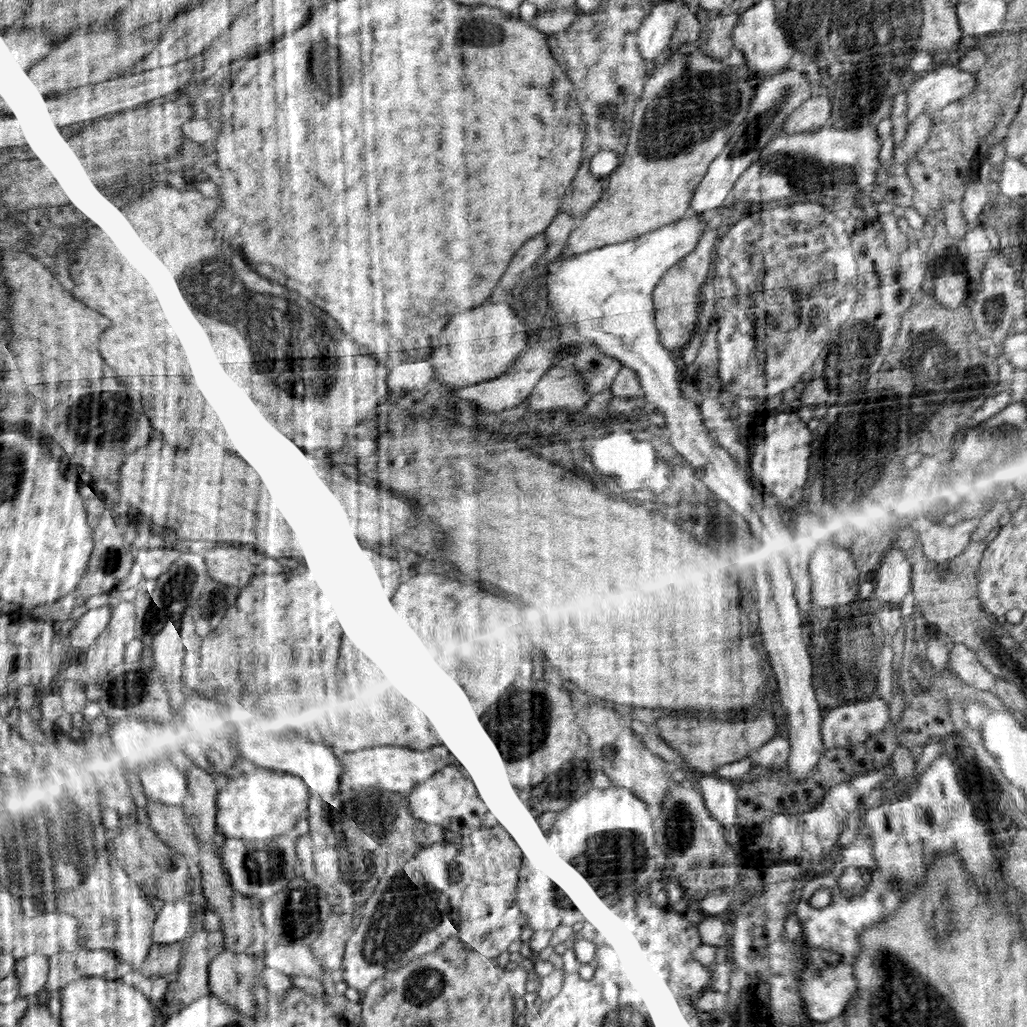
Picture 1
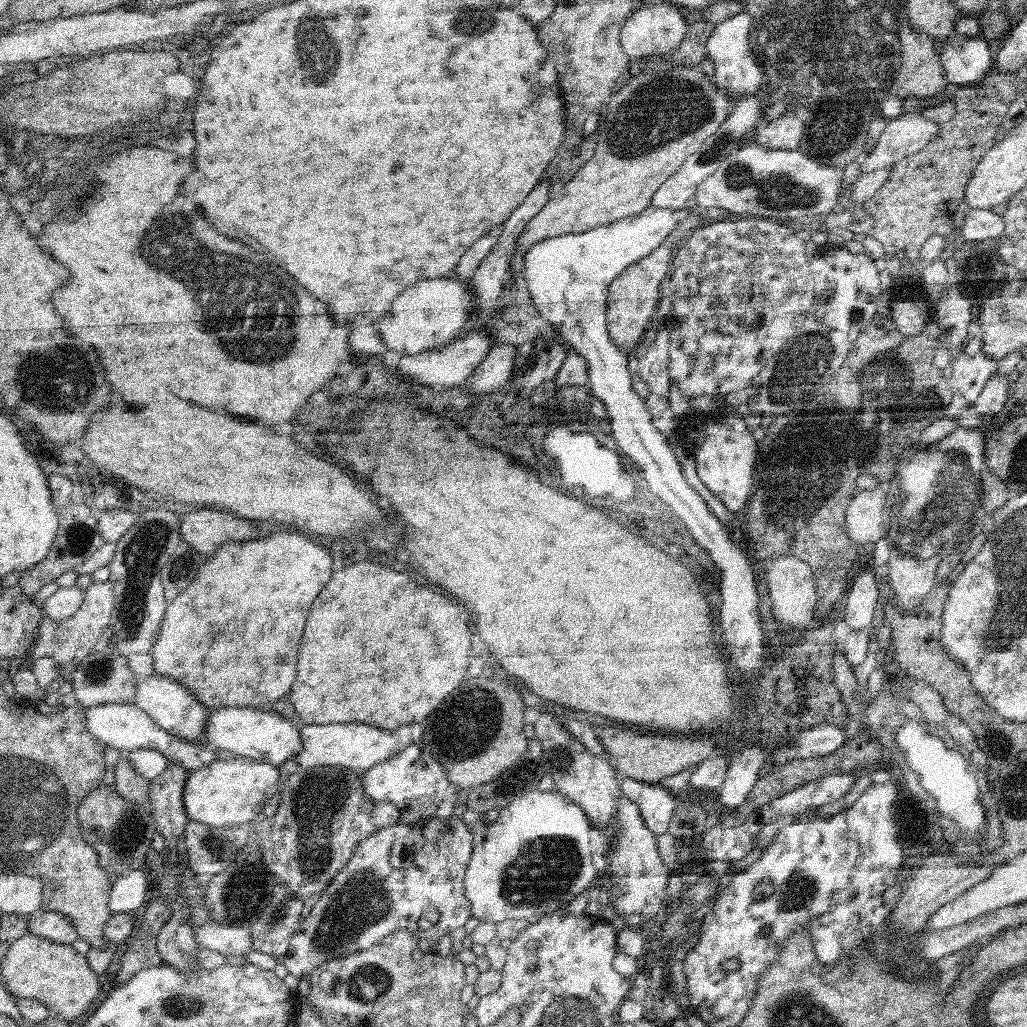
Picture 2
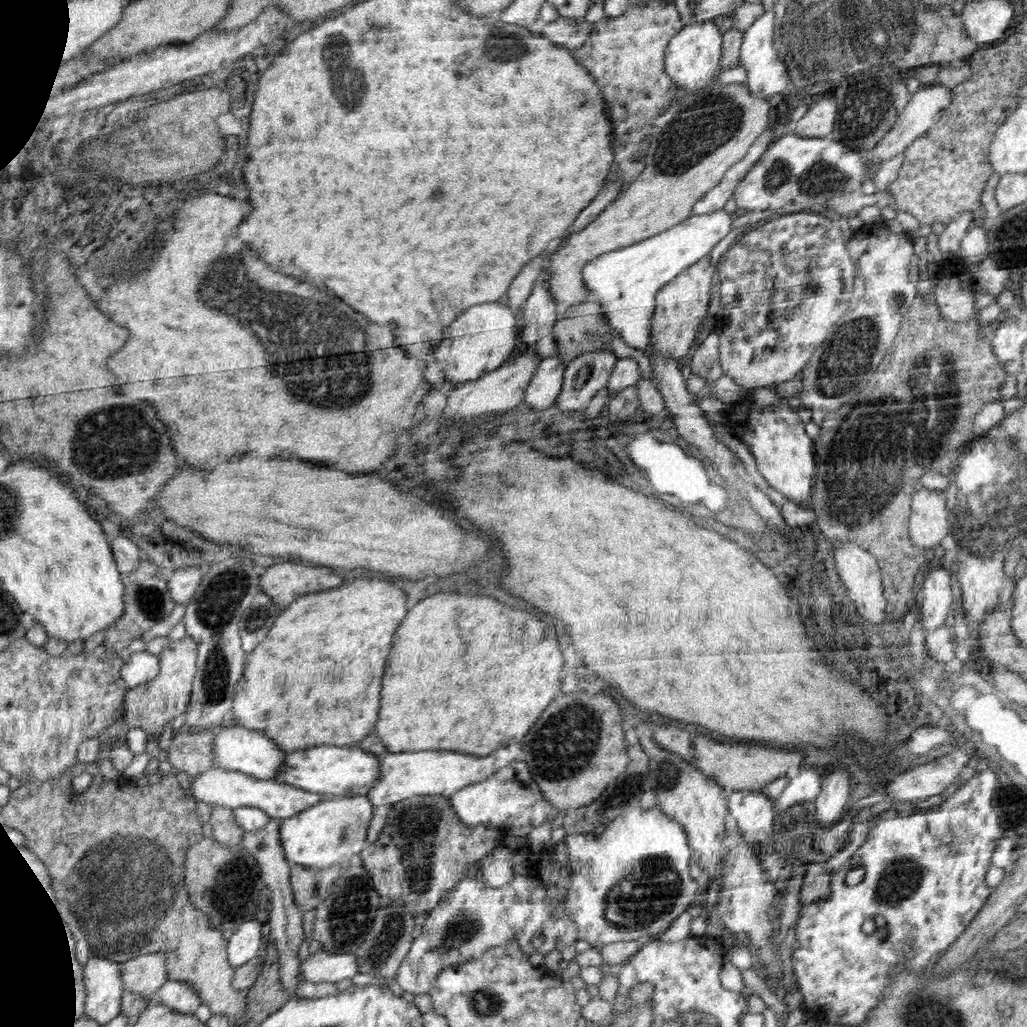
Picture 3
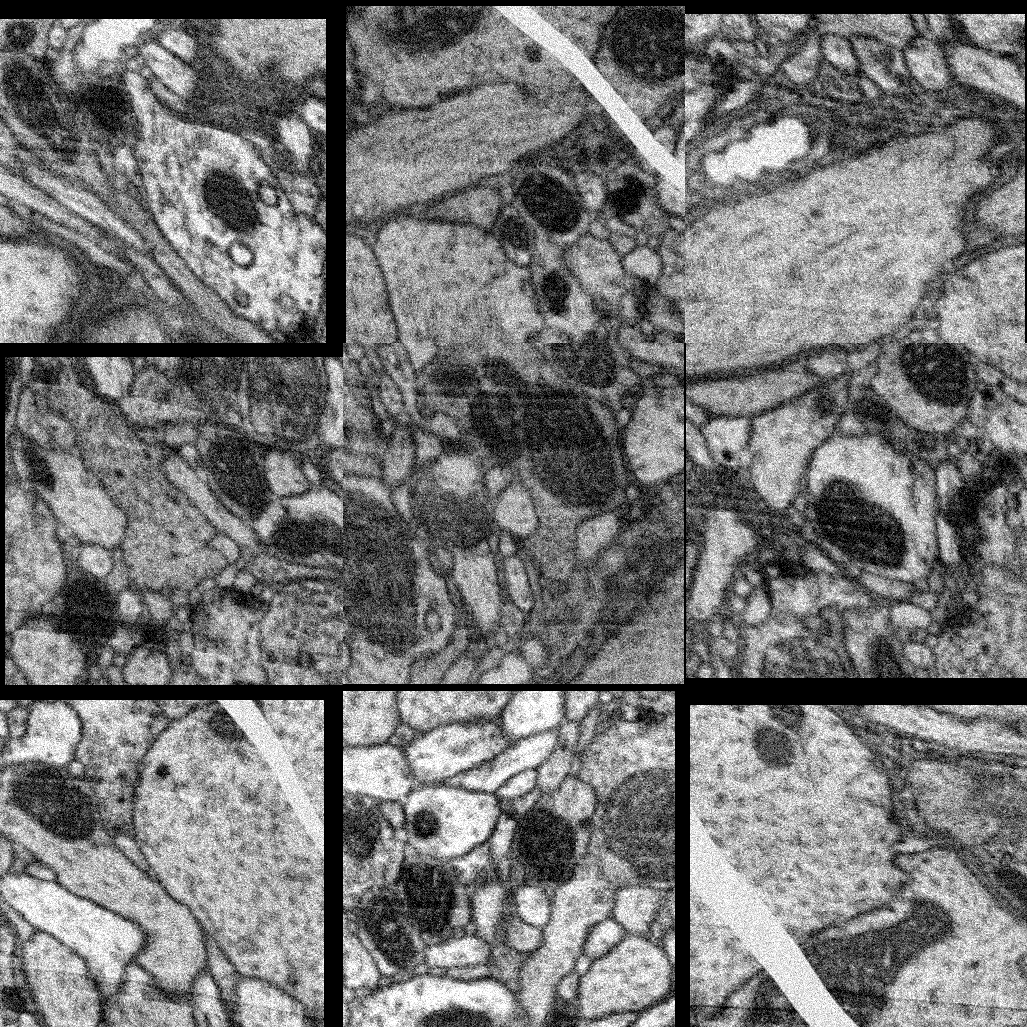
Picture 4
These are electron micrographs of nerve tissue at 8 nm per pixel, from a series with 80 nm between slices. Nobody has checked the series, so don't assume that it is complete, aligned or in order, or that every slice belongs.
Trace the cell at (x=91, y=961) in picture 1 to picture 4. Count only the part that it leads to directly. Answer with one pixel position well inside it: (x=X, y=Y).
(x=605, y=935)

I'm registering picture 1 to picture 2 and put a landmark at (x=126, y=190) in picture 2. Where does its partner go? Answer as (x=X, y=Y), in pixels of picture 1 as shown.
(x=170, y=238)

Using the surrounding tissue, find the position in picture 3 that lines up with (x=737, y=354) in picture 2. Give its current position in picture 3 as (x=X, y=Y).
(x=784, y=347)

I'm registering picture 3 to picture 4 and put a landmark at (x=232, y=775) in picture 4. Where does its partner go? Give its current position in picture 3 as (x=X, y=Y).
(x=502, y=101)

